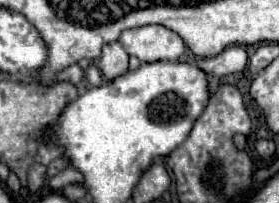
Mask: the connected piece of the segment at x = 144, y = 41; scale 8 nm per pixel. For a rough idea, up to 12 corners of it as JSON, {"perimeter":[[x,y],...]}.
{"perimeter":[[165,26],[125,30],[119,38],[141,62],[177,60],[179,34]]}

